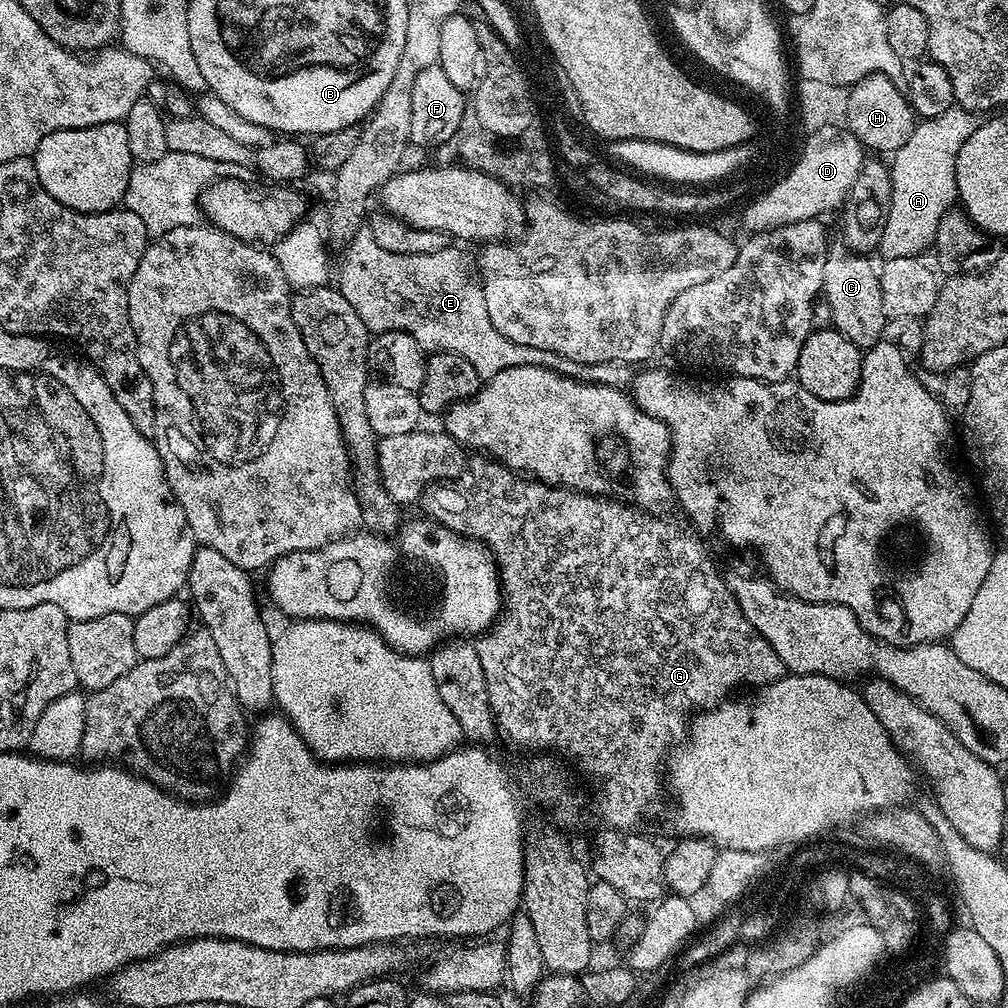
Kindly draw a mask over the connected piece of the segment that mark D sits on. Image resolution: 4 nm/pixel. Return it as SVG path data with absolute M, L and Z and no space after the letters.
M816 130L808 141L803 141L800 160L794 166L789 185L784 191L784 198L794 205L793 219L810 220L823 217L824 208L839 209L848 198L855 179L866 161L866 149L860 139L847 130Z

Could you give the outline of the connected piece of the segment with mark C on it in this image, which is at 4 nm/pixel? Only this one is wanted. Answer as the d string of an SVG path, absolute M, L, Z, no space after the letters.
M833 241L828 248L823 271L823 293L831 306L832 323L835 331L843 334L856 348L867 350L878 344L886 332L888 317L882 306L879 271L865 255L851 252L843 241Z

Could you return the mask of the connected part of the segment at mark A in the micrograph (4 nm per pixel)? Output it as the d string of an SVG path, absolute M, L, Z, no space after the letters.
M954 104L938 118L919 121L910 138L906 140L906 145L893 153L889 171L892 181L890 207L878 247L878 252L884 260L921 255L927 247L929 249L935 243L937 226L942 214L953 207L958 198L957 178L954 175L956 155L959 147L973 135L977 127L975 115Z

